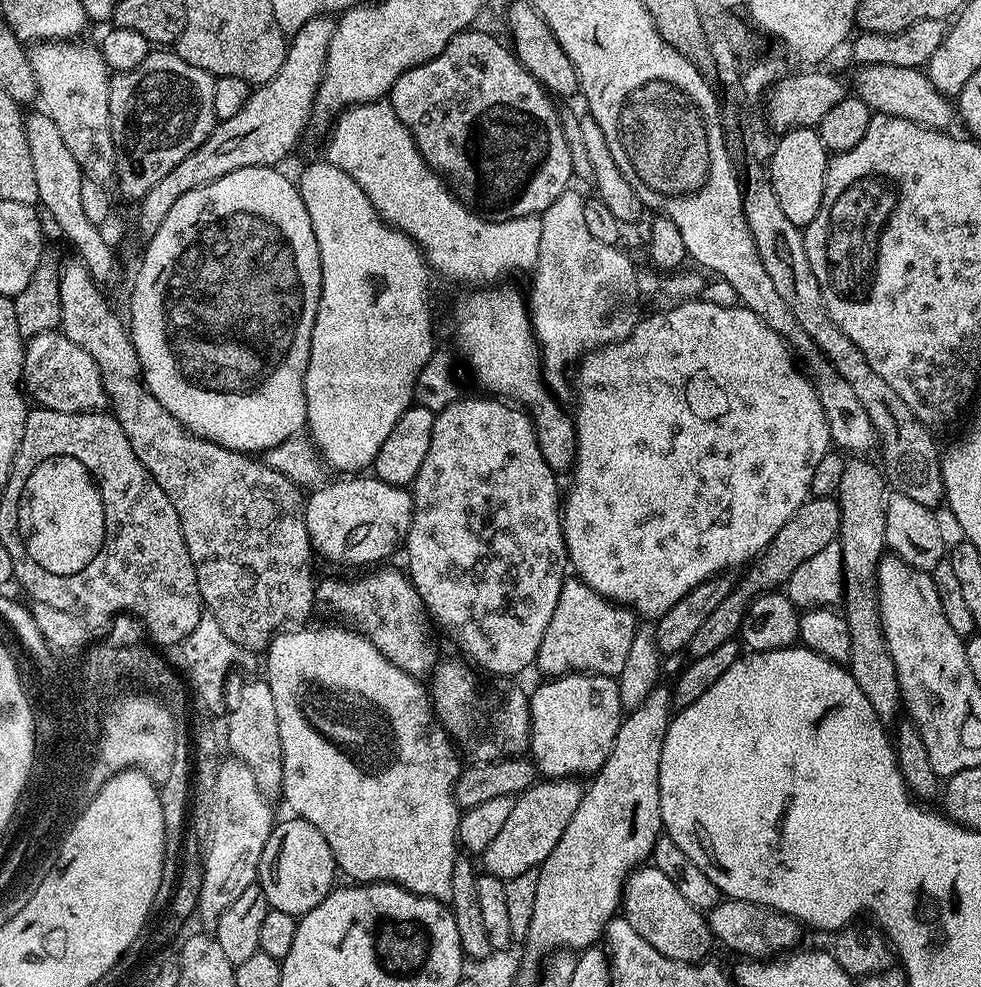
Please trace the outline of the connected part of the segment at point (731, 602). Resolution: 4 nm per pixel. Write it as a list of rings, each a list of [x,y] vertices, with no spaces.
[[[812,496],[804,500],[790,518],[786,518],[786,526],[774,534],[774,538],[768,543],[767,548],[751,561],[748,573],[733,587],[730,594],[726,594],[726,599],[698,626],[694,638],[690,638],[686,652],[692,660],[702,658],[727,640],[736,640],[744,615],[749,604],[761,596],[764,592],[775,592],[783,589],[787,585],[790,574],[806,562],[806,558],[814,558],[818,550],[824,550],[826,546],[832,544],[840,534],[840,501],[831,496]]]

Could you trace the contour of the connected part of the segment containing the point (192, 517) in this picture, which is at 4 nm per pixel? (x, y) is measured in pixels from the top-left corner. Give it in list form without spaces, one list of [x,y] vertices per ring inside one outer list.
[[[72,258],[65,268],[63,265],[59,269],[59,273],[62,298],[59,331],[94,358],[102,374],[111,415],[122,426],[134,454],[138,454],[138,462],[150,470],[154,482],[158,482],[166,498],[170,498],[182,526],[186,550],[190,550],[190,558],[194,562],[200,599],[205,609],[218,620],[226,637],[245,653],[263,653],[277,632],[297,622],[307,621],[304,619],[316,604],[317,581],[312,580],[314,549],[306,526],[305,493],[286,474],[272,469],[263,459],[223,448],[213,440],[201,440],[181,428],[178,421],[160,405],[158,398],[154,398],[154,394],[144,387],[140,359],[132,345],[129,325],[122,316],[120,321],[119,314],[108,305],[107,298],[100,293],[103,292],[101,285],[88,273],[87,266]]]

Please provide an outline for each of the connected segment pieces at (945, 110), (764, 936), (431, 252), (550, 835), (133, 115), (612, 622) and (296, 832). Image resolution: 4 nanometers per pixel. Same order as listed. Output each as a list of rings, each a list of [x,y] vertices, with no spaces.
[[[861,64],[855,69],[856,77],[850,80],[855,95],[860,97],[873,113],[883,116],[906,118],[924,128],[951,129],[954,120],[954,104],[949,97],[937,90],[927,71],[910,66],[884,66],[882,64]]]
[[[723,899],[709,909],[706,919],[713,937],[719,943],[721,941],[726,947],[739,951],[739,955],[755,959],[770,958],[793,949],[802,931],[799,921],[792,916],[745,900]]]
[[[387,99],[372,100],[369,104],[353,104],[335,117],[328,136],[327,163],[346,170],[358,186],[370,198],[374,210],[393,228],[405,232],[414,243],[424,250],[427,263],[433,273],[441,272],[448,280],[457,280],[468,286],[496,286],[511,272],[531,273],[538,262],[538,242],[542,242],[542,222],[539,215],[490,220],[479,212],[473,212],[455,191],[446,183],[440,173],[435,172],[422,158],[412,135],[402,126],[398,114],[394,114]]]
[[[548,778],[515,797],[510,818],[506,818],[494,842],[482,853],[483,871],[505,881],[539,869],[550,850],[558,846],[558,838],[562,838],[566,826],[570,826],[570,818],[574,818],[574,810],[578,810],[578,802],[582,802],[584,789],[585,785],[576,778]]]
[[[152,50],[134,70],[111,77],[108,85],[110,130],[116,151],[115,179],[120,179],[120,192],[126,199],[138,202],[161,178],[166,178],[186,154],[198,150],[218,121],[214,114],[216,77],[198,66],[190,66],[172,50]]]
[[[565,579],[550,626],[546,626],[546,634],[542,634],[542,646],[538,646],[535,671],[540,671],[544,678],[567,676],[573,672],[619,677],[626,657],[630,655],[637,627],[638,616],[631,608],[607,600],[585,580]]]
[[[299,818],[287,819],[272,825],[266,850],[262,850],[258,883],[266,894],[269,908],[299,918],[314,910],[322,898],[332,893],[338,869],[326,838],[322,838],[316,827]]]

